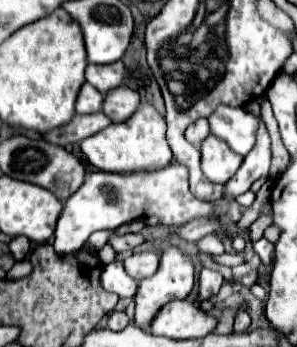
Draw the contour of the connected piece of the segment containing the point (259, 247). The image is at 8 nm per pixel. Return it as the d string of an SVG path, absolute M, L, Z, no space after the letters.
M260 238L260 240L254 244L254 252L260 256L262 264L268 266L268 264L270 264L270 258L272 258L272 252L274 252L274 246L272 246L266 238Z

